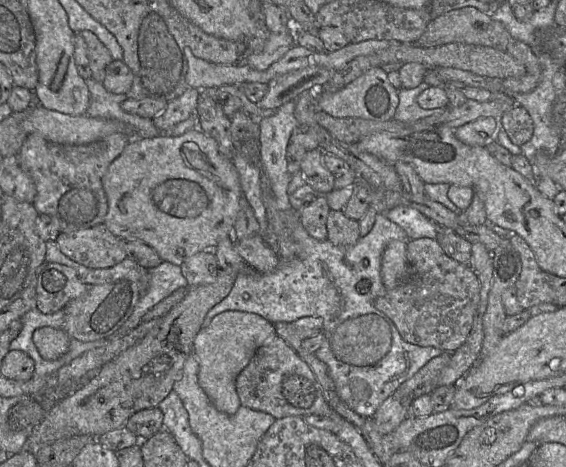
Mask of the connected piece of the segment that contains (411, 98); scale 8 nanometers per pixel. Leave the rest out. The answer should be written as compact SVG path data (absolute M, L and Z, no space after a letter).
M423 81L415 88L399 89L399 103L393 119L404 123L411 123L422 120L428 116L443 114L448 107L447 105L434 109L423 109L417 103L417 96L430 86L430 84Z

